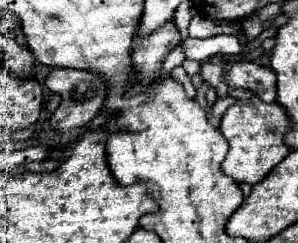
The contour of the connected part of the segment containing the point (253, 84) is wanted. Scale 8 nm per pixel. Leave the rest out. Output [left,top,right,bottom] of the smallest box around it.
[225,61,275,103]

